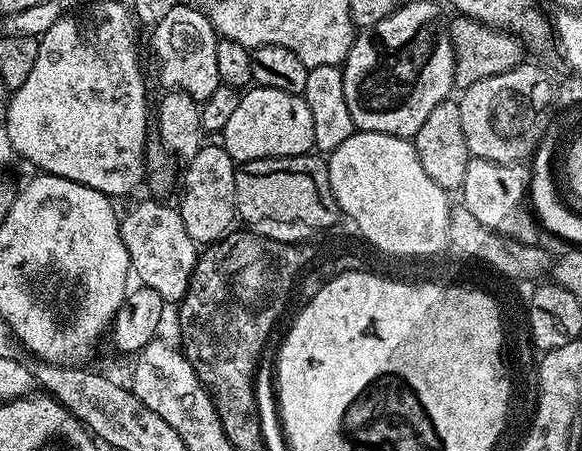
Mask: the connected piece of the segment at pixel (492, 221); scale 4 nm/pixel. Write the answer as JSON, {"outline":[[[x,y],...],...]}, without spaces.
{"outline":[[[470,158],[467,173],[459,192],[460,202],[479,221],[495,233],[519,241],[523,245],[542,246],[543,228],[530,206],[530,168],[524,162],[496,163],[486,159]]]}

